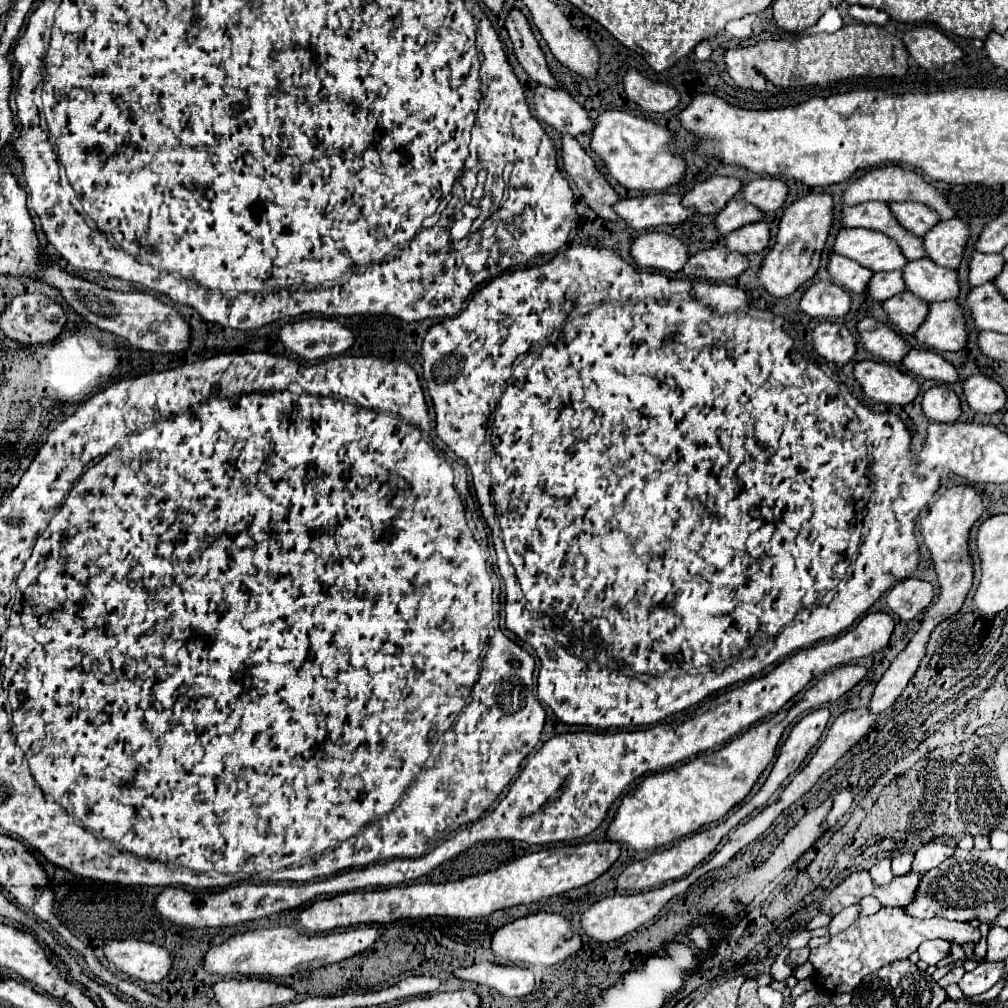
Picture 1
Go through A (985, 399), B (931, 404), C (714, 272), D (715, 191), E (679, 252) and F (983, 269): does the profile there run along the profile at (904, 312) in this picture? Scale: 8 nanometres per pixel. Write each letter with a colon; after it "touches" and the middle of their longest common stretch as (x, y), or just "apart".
A: apart
B: apart
C: apart
D: apart
E: apart
F: apart

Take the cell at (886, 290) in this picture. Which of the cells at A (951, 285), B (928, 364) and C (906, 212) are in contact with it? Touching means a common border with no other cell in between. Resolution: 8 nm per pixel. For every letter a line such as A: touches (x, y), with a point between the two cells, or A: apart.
A: touches (903, 280)
B: apart
C: apart

